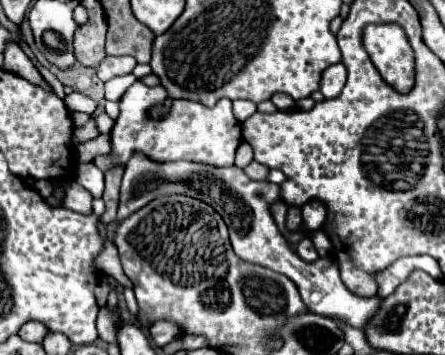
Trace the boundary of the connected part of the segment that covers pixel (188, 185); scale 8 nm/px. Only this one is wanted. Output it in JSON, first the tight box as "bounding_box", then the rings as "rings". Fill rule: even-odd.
{"bounding_box":[118,156,384,330],"rings":[[[134,156],[128,160],[124,168],[124,180],[120,190],[120,208],[118,208],[118,222],[128,218],[138,208],[146,206],[156,196],[164,194],[186,194],[198,200],[204,200],[214,210],[220,212],[222,220],[228,226],[230,242],[238,258],[250,264],[260,264],[274,272],[286,274],[290,280],[296,282],[300,288],[304,304],[308,304],[310,312],[330,316],[336,322],[350,324],[354,328],[364,330],[366,324],[374,318],[380,310],[384,298],[380,296],[358,296],[346,288],[340,278],[340,268],[334,258],[318,258],[316,262],[304,262],[298,254],[290,248],[288,240],[280,234],[270,206],[280,200],[280,186],[272,182],[254,182],[250,180],[244,170],[230,166],[230,168],[214,168],[206,164],[194,162],[170,162],[170,164],[154,164],[146,160],[146,156]]]}

